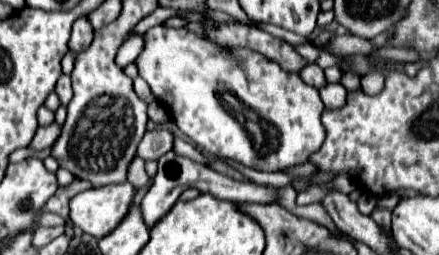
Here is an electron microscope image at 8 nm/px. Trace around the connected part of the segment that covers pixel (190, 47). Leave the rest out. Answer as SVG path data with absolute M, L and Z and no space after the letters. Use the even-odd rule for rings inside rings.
M156 24L144 34L144 48L134 60L138 76L148 82L156 100L172 110L170 114L178 130L192 138L202 150L214 156L220 154L222 158L232 158L244 166L264 172L278 172L288 166L306 162L308 156L316 152L326 138L324 126L320 122L324 104L318 90L314 90L314 86L306 86L298 74L282 70L276 62L262 58L262 54L250 48L218 48L214 54L210 54L212 44L214 42L208 38L202 38L190 30Z

